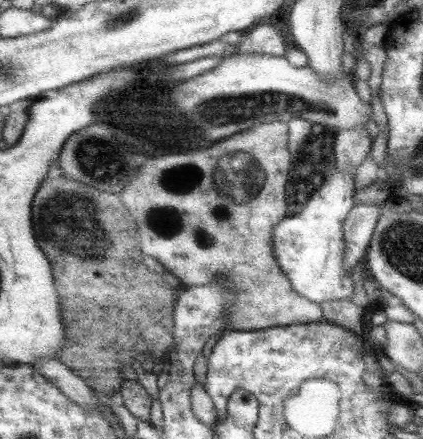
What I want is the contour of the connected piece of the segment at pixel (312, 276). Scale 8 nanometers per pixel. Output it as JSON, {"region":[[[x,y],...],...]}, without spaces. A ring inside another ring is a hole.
{"region":[[[333,169],[312,193],[302,211],[284,216],[272,230],[272,252],[278,268],[298,296],[314,304],[348,300],[352,296],[352,279],[344,271],[342,224],[354,205],[353,171]]]}

